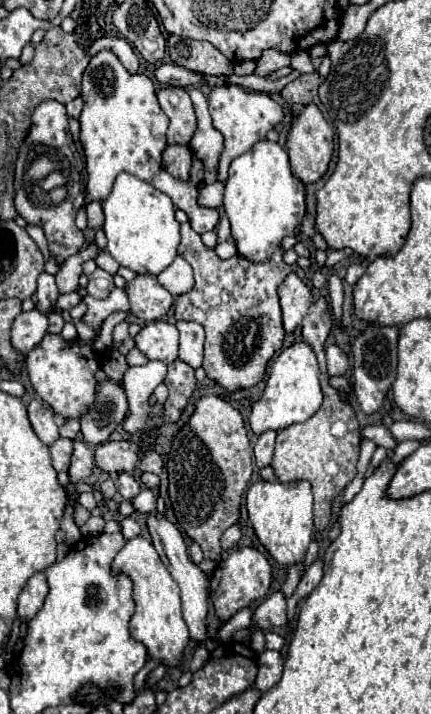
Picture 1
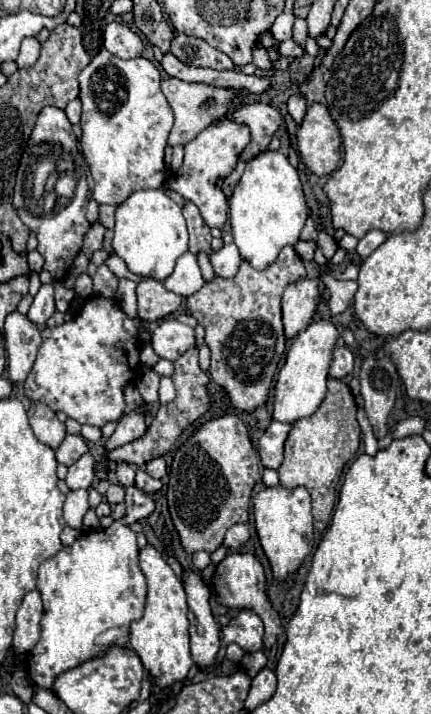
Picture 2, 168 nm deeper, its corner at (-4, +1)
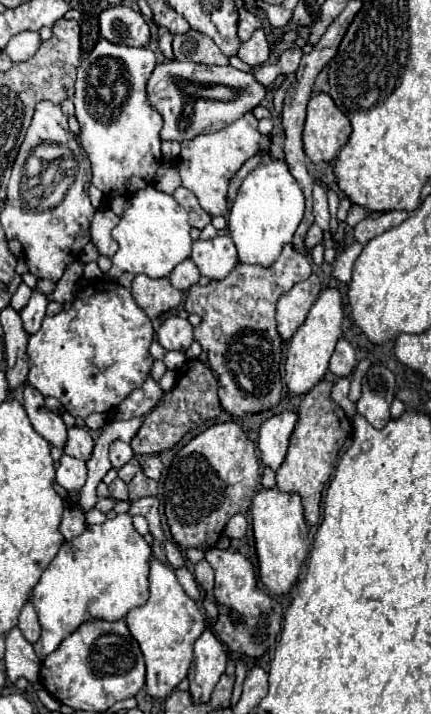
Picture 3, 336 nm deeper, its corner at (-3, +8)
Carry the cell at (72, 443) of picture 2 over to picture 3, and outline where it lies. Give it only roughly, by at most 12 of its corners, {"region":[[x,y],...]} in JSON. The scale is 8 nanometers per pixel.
{"region":[[71,427],[63,451],[87,461],[93,439],[85,427]]}

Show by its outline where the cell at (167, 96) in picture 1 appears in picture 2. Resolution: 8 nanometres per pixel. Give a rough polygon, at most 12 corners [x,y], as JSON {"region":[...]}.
{"region":[[162,80],[184,146],[230,112],[248,90]]}

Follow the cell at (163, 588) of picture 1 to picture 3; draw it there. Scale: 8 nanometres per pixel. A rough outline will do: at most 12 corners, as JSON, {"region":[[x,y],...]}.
{"region":[[151,557],[149,601],[125,623],[167,697],[205,629],[173,567]]}

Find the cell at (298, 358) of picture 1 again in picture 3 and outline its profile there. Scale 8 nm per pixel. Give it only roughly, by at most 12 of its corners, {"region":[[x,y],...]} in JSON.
{"region":[[327,289],[289,341],[285,385],[309,393],[343,333],[339,289]]}

